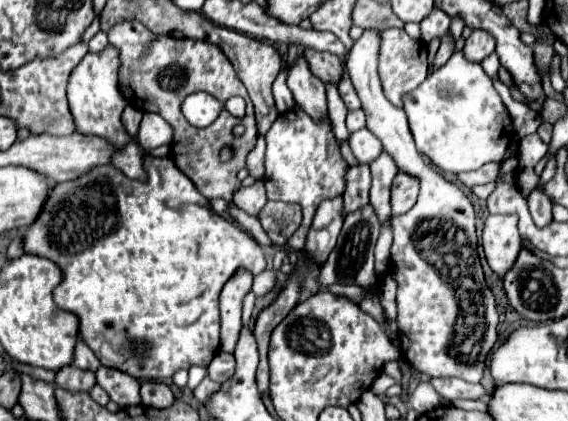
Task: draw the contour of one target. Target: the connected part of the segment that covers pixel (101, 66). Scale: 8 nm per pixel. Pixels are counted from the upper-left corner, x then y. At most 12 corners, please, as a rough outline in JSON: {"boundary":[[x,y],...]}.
{"boundary":[[111,45],[87,53],[69,77],[77,133],[123,149],[127,101]]}

